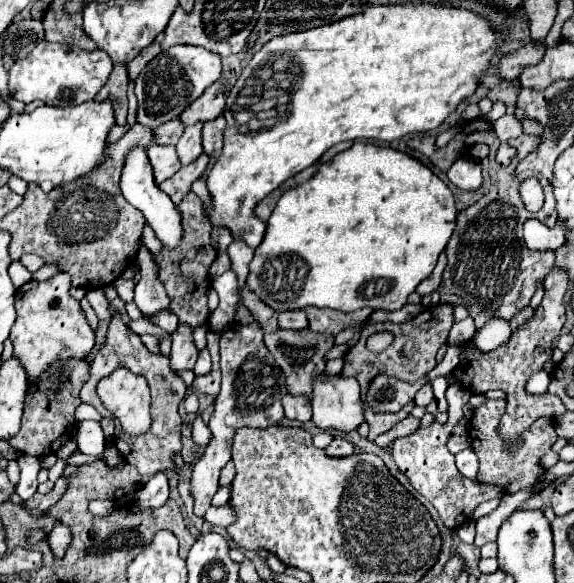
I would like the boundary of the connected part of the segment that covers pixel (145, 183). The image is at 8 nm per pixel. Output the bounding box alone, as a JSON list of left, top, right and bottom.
[121,148,183,248]

